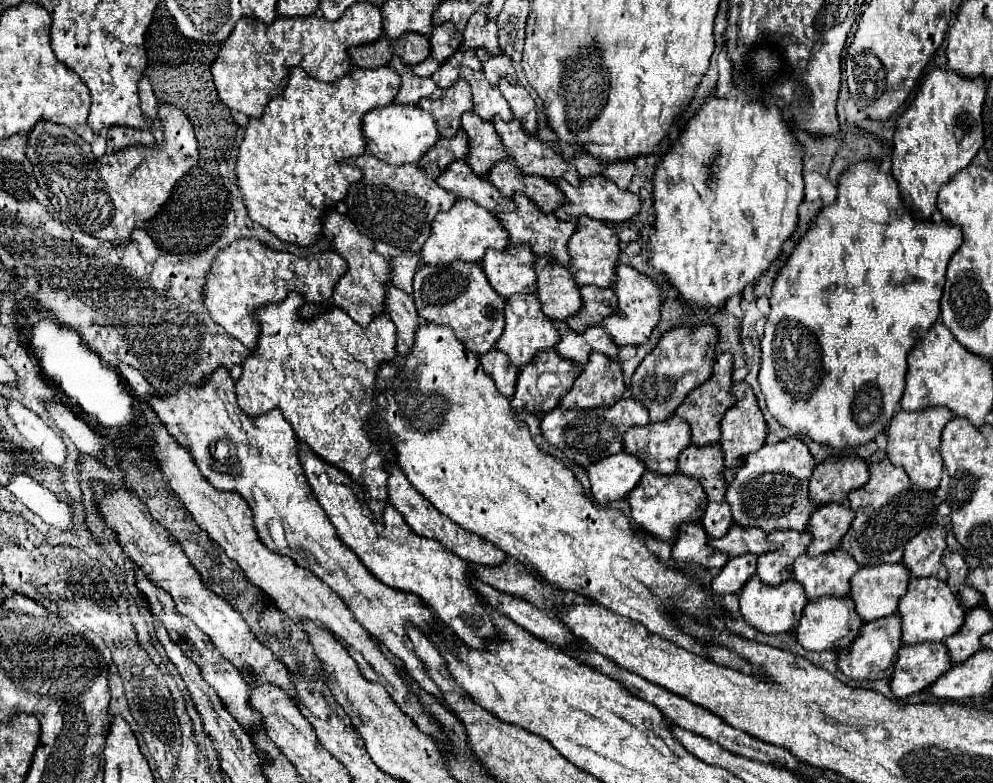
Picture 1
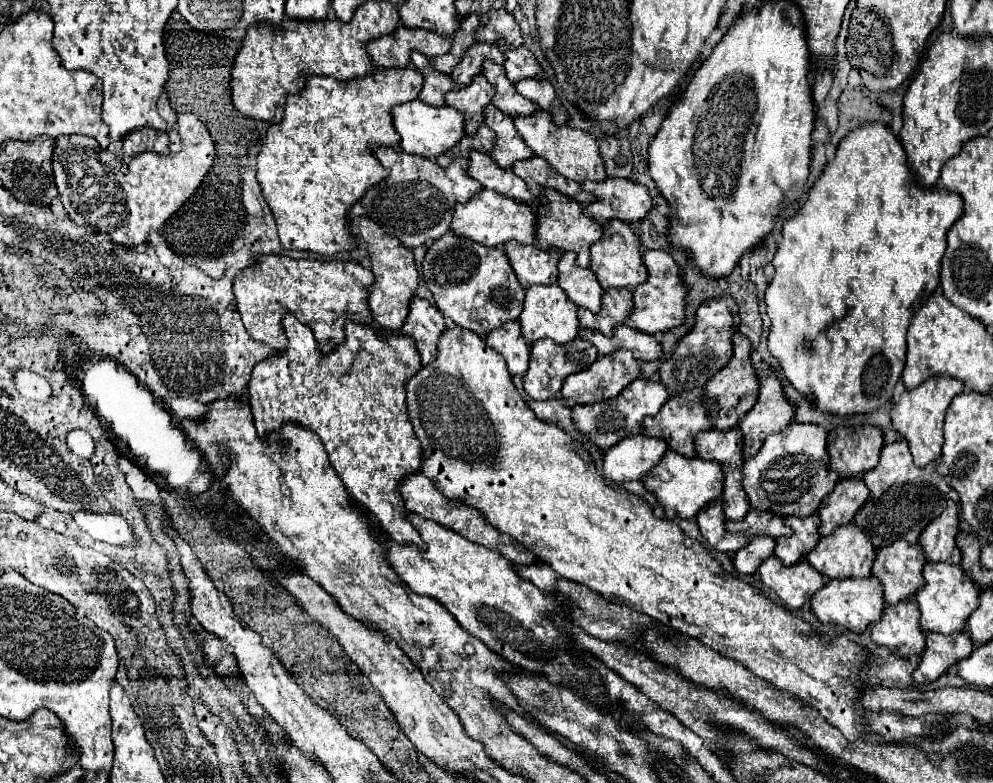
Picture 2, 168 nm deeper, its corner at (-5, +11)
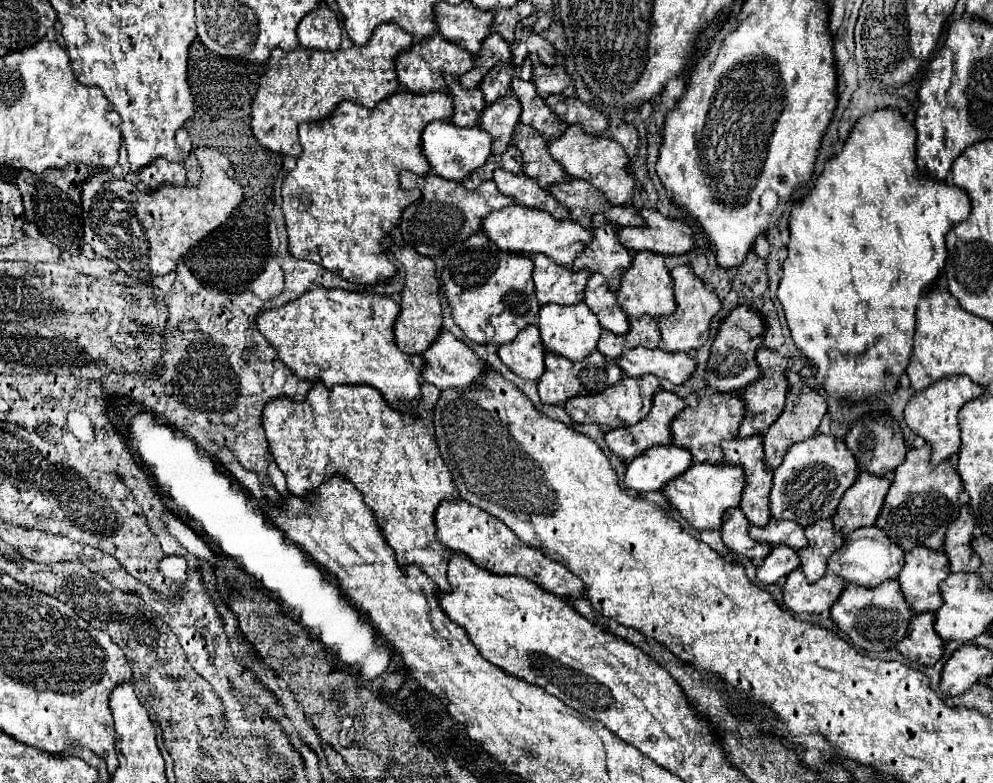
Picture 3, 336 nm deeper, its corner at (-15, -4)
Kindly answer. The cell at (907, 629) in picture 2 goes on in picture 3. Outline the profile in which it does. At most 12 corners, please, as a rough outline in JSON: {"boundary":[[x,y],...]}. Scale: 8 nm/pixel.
{"boundary":[[933,613],[913,615],[897,649],[935,665],[945,651]]}

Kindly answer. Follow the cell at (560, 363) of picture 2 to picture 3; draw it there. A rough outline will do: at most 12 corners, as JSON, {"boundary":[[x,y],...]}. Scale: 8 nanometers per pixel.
{"boundary":[[599,351],[581,361],[545,355],[539,397],[563,405],[623,379]]}

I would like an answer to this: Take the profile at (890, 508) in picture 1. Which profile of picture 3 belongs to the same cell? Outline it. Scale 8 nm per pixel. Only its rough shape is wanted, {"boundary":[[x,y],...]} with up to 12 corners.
{"boundary":[[931,445],[895,469],[877,517],[907,553],[937,551],[959,515],[961,477]]}

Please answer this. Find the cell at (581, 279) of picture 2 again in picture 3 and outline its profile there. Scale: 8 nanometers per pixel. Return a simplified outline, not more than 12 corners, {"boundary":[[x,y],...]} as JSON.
{"boundary":[[593,273],[585,303],[603,329],[629,331],[629,317],[619,307],[603,275]]}

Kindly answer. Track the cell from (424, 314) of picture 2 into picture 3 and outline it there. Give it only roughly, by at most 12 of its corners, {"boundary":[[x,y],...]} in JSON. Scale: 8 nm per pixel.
{"boundary":[[449,331],[423,357],[441,391],[475,387],[489,365]]}

